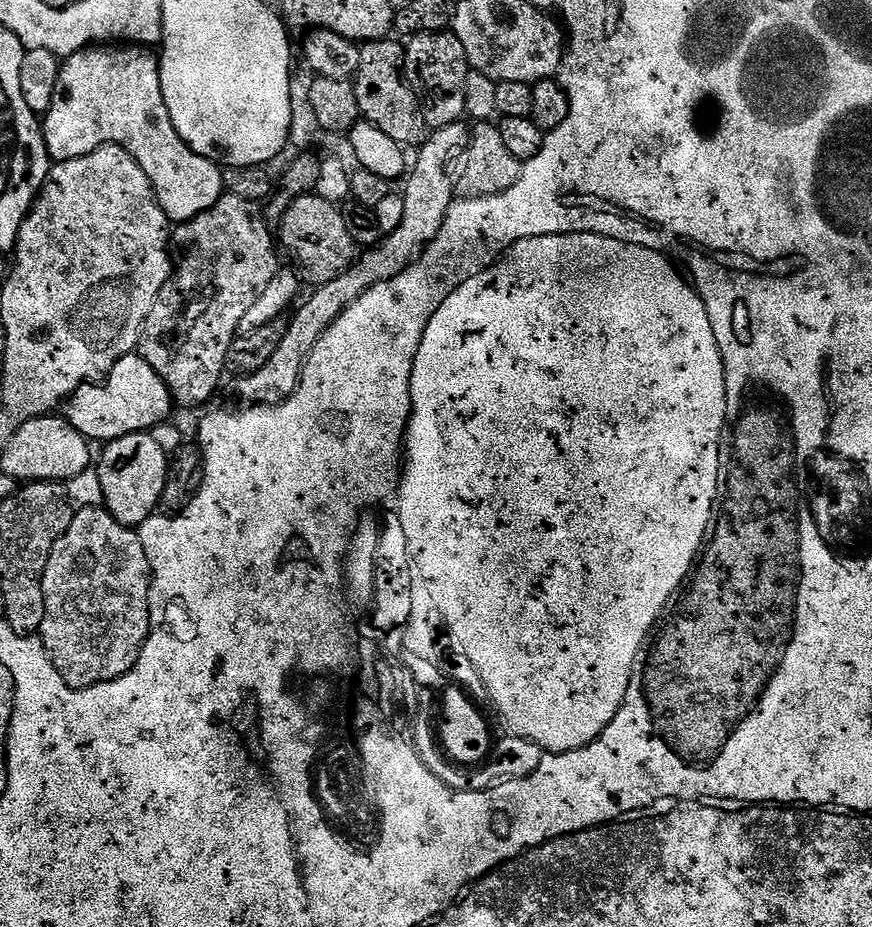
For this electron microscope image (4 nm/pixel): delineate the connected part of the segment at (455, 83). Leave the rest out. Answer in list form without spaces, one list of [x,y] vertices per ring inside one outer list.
[[[451,30],[443,32],[421,32],[411,37],[412,41],[407,41],[404,49],[404,80],[408,87],[414,90],[416,101],[420,104],[420,114],[425,125],[429,124],[429,129],[435,130],[437,128],[445,128],[447,124],[457,123],[465,115],[464,107],[466,106],[466,74],[470,71],[468,66],[468,59],[466,58],[466,50],[462,50],[462,42],[458,42],[456,33]]]

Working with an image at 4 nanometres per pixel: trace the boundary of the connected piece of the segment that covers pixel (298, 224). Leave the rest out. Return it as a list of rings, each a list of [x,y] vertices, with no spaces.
[[[309,194],[295,200],[278,225],[279,247],[288,251],[289,258],[297,264],[292,263],[303,283],[311,286],[334,282],[338,274],[346,274],[346,270],[358,259],[358,245],[354,238],[350,238],[350,230],[346,230],[340,208],[320,195]]]

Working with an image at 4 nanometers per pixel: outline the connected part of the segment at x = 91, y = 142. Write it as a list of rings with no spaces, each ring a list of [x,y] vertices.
[[[92,46],[67,57],[60,66],[54,102],[42,120],[44,141],[49,157],[56,162],[85,156],[104,144],[122,146],[136,159],[138,166],[142,166],[146,178],[150,178],[152,189],[156,191],[158,202],[169,221],[193,220],[220,200],[225,191],[224,173],[212,161],[190,150],[178,130],[174,130],[170,110],[166,110],[166,102],[162,98],[160,62],[148,52],[151,51],[140,46]]]

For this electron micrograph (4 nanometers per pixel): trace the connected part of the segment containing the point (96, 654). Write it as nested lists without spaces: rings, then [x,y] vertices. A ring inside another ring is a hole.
[[[103,506],[80,508],[73,515],[66,534],[58,537],[46,562],[42,578],[46,614],[38,633],[54,670],[62,674],[71,688],[89,688],[117,680],[135,666],[142,654],[142,646],[152,631],[148,601],[151,585],[152,571],[136,528],[127,528],[118,522]]]

